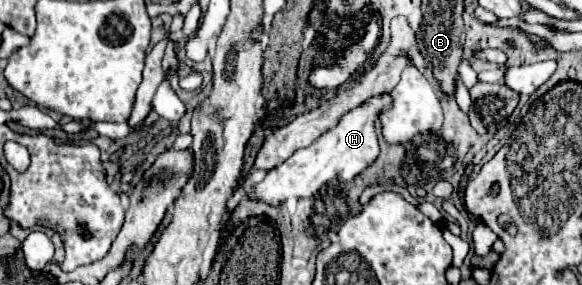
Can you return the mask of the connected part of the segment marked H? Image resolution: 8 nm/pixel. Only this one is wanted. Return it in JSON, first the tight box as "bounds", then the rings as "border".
{"bounds":[254,92,392,204],"border":[[[382,92],[360,106],[352,108],[348,114],[344,114],[338,124],[324,132],[318,140],[314,140],[310,146],[300,148],[294,152],[286,162],[282,162],[278,168],[272,168],[268,176],[254,188],[254,196],[268,202],[268,204],[280,204],[286,198],[302,198],[312,196],[320,190],[322,184],[326,184],[332,178],[340,180],[352,180],[358,176],[366,166],[370,166],[378,156],[378,134],[376,134],[376,120],[384,110],[392,108],[392,94]]]}

